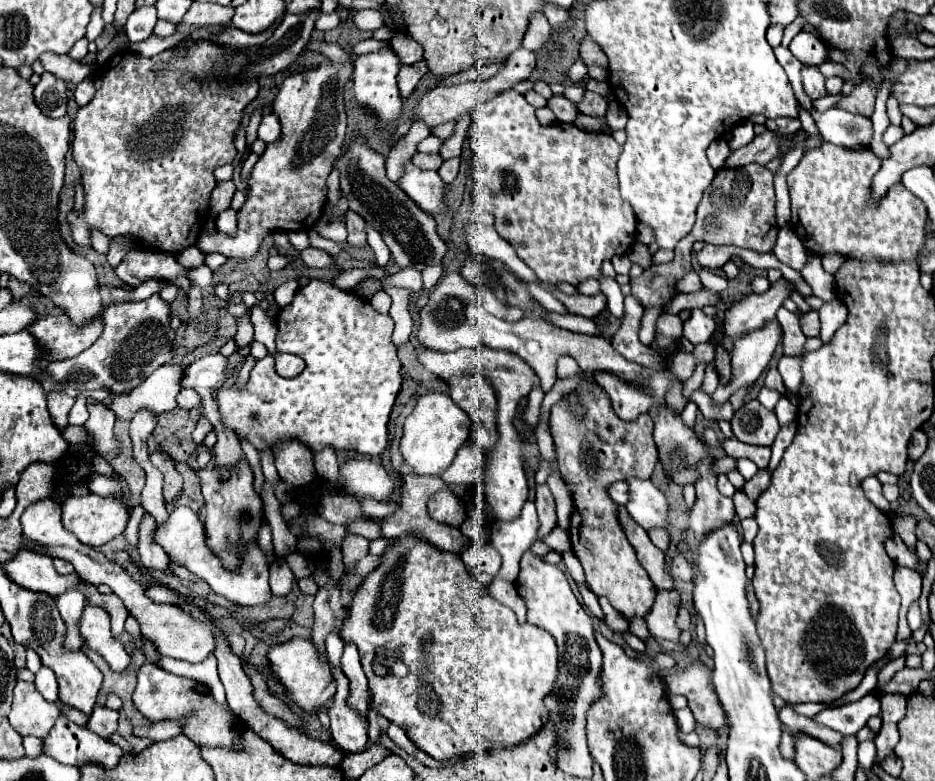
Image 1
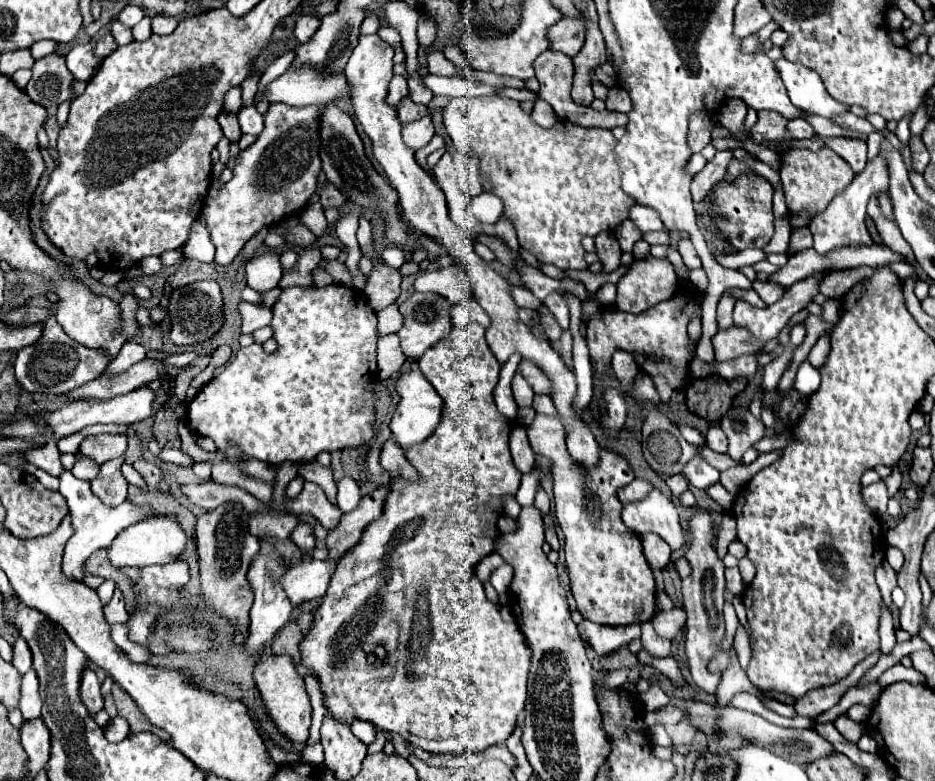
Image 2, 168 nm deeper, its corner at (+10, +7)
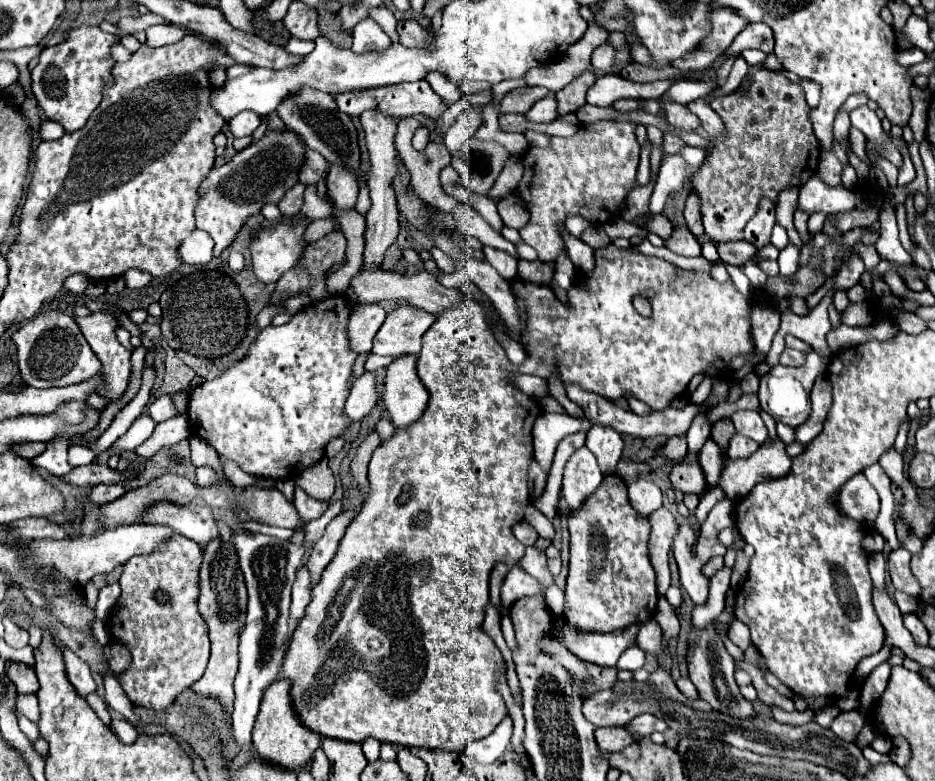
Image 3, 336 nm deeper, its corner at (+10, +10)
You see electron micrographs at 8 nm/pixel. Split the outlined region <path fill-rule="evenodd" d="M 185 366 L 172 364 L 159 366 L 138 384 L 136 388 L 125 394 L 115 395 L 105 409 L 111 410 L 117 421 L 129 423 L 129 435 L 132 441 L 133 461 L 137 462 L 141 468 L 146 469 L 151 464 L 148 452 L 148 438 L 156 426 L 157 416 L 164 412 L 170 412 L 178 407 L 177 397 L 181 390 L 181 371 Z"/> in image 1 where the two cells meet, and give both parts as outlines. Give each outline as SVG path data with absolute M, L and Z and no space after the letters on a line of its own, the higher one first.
M179 363L159 366L133 390L115 395L105 409L111 410L117 421L126 423L140 411L157 417L174 410L178 407L177 397L181 390L181 371L184 368Z
M140 411L129 422L129 435L132 441L133 461L146 469L151 464L148 452L148 438L156 426L157 417L152 413Z

